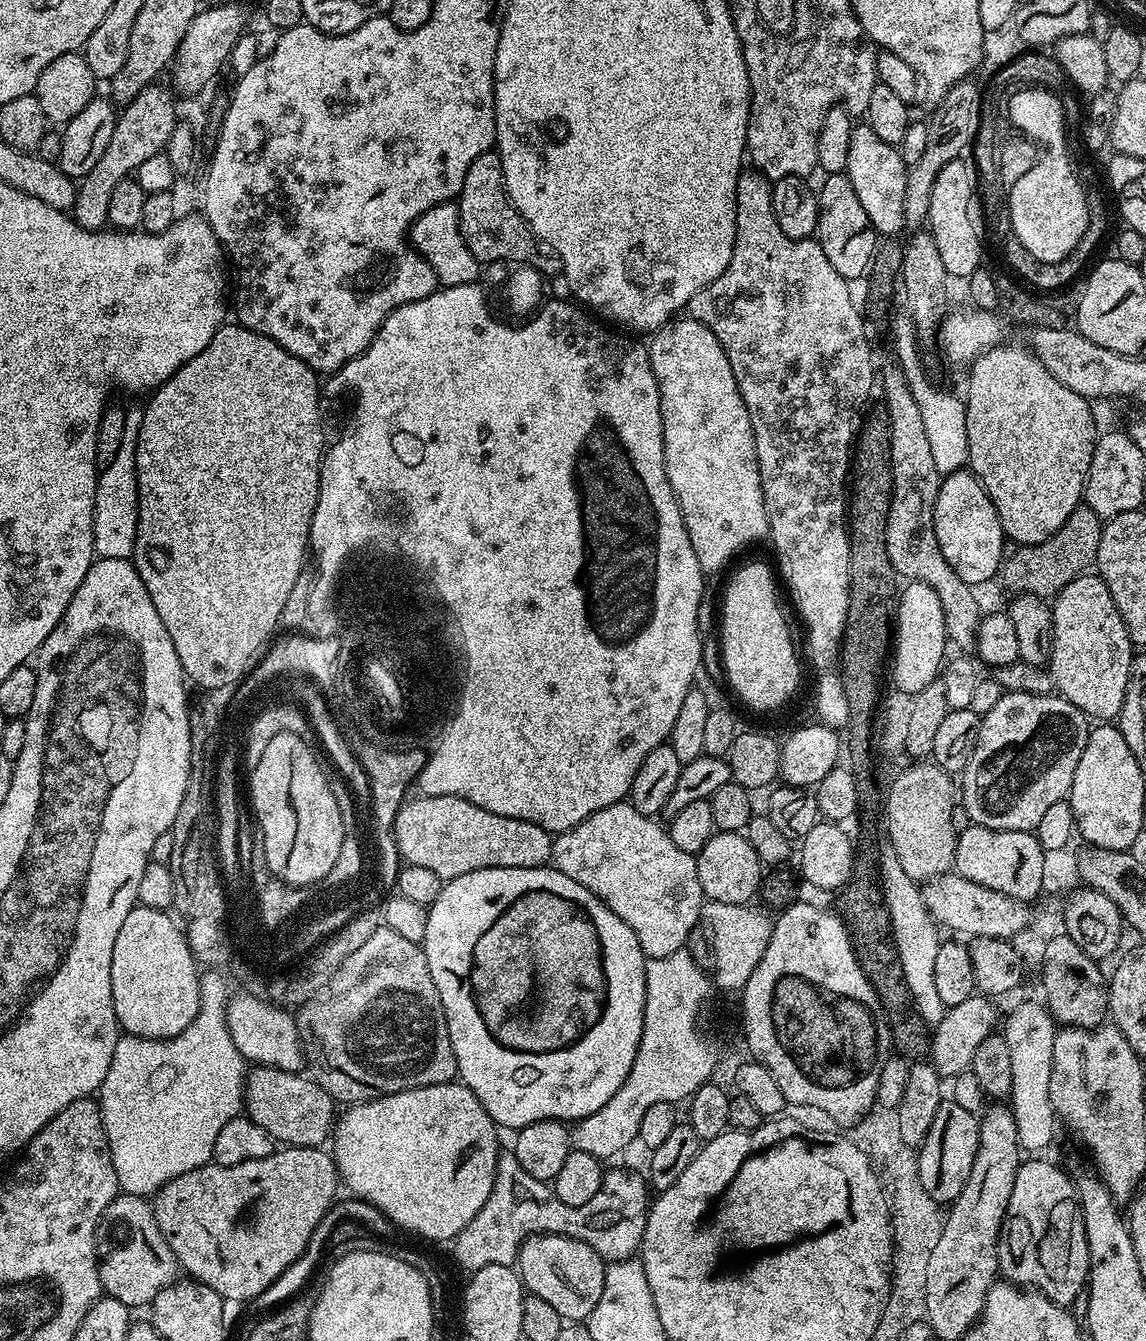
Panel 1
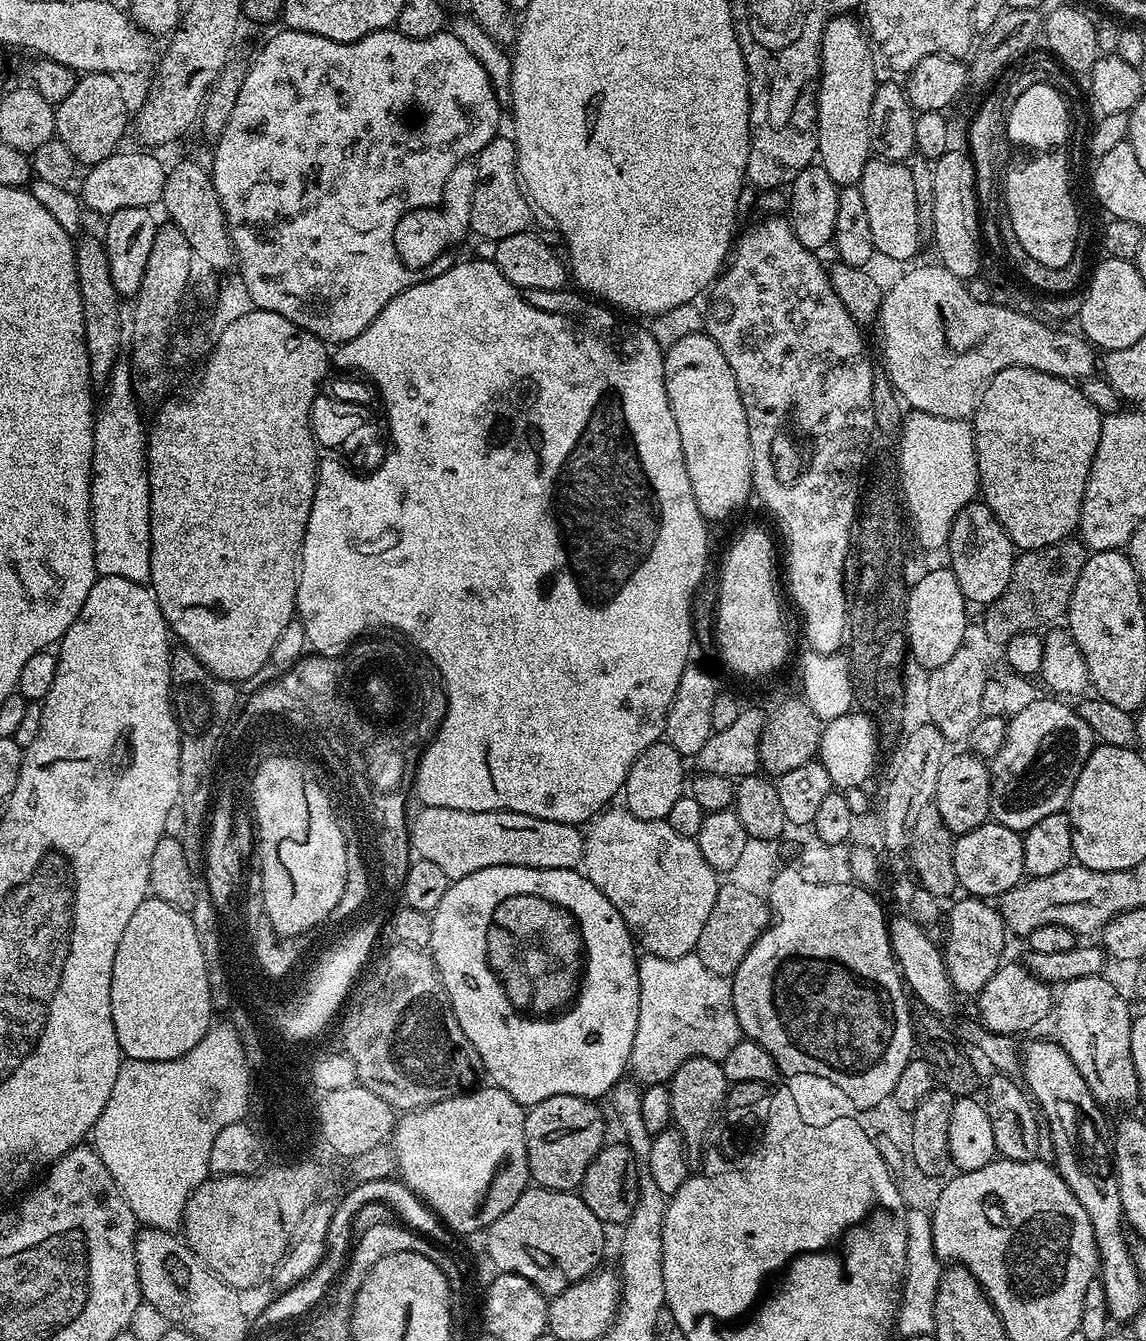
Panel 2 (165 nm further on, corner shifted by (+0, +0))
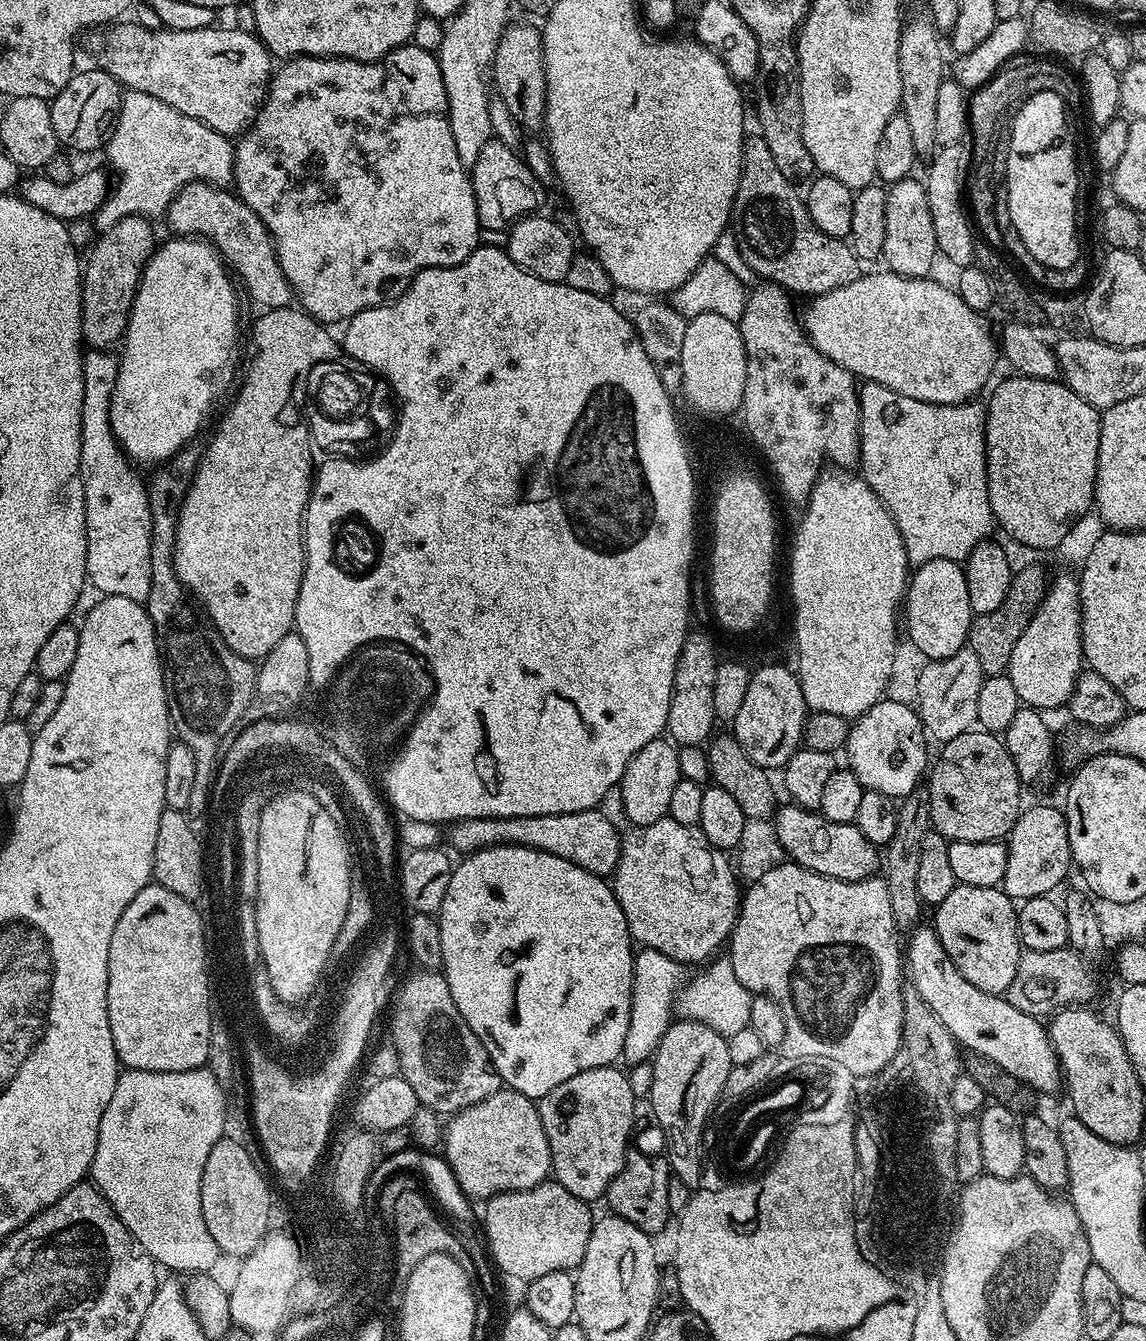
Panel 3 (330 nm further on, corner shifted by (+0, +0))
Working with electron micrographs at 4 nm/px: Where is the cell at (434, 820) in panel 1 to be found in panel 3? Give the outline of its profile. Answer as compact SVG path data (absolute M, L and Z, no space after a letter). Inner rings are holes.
M596 808L574 814L511 816L497 820L458 820L447 829L447 832L449 842L460 851L460 854L476 852L479 848L489 848L495 844L517 844L558 854L558 858L566 858L566 862L574 862L574 866L582 866L582 870L605 878L615 873L616 864L620 860L621 833L616 833L615 826Z

